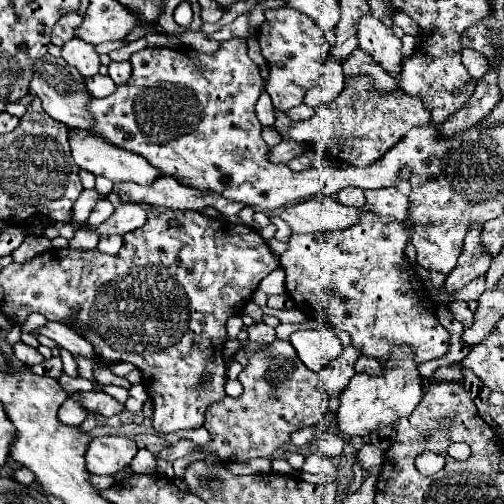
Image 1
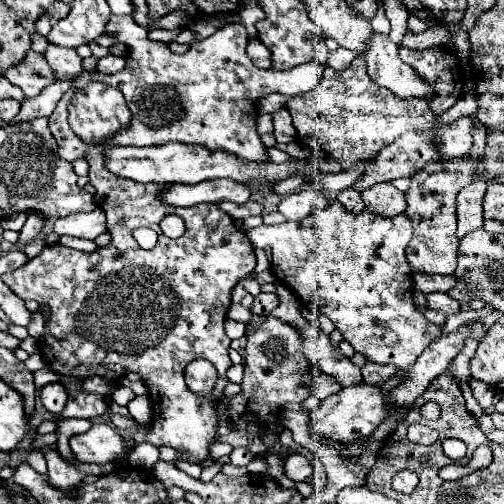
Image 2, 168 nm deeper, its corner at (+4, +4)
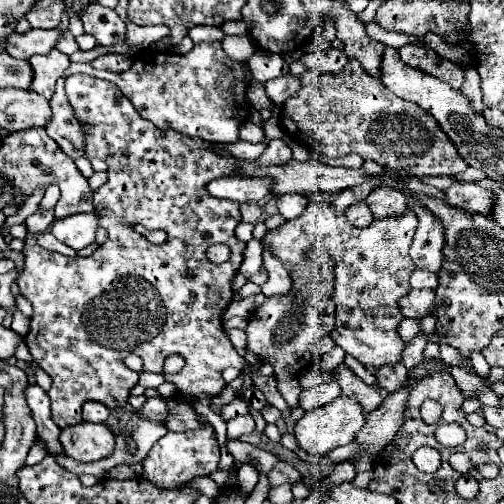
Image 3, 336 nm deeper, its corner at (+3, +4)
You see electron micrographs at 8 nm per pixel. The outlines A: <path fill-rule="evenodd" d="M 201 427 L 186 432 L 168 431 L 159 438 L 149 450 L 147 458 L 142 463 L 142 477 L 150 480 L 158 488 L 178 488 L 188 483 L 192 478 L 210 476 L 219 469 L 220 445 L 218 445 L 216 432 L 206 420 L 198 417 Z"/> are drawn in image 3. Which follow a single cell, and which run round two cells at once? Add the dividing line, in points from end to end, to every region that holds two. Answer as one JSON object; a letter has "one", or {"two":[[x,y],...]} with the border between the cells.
{"A":"one"}

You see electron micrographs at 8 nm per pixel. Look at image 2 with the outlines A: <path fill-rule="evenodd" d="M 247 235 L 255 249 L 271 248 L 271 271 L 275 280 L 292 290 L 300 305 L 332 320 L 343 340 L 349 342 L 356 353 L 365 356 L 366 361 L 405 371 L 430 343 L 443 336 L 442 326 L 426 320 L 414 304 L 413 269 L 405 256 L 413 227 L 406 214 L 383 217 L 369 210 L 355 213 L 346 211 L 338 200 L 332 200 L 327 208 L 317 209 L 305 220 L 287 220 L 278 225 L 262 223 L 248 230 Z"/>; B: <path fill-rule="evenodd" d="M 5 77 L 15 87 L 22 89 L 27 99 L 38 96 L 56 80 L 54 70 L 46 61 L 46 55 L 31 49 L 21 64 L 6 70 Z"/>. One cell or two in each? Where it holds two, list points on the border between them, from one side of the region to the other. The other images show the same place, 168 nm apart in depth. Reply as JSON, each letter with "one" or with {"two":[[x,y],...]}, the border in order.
{"A":"one","B":"one"}

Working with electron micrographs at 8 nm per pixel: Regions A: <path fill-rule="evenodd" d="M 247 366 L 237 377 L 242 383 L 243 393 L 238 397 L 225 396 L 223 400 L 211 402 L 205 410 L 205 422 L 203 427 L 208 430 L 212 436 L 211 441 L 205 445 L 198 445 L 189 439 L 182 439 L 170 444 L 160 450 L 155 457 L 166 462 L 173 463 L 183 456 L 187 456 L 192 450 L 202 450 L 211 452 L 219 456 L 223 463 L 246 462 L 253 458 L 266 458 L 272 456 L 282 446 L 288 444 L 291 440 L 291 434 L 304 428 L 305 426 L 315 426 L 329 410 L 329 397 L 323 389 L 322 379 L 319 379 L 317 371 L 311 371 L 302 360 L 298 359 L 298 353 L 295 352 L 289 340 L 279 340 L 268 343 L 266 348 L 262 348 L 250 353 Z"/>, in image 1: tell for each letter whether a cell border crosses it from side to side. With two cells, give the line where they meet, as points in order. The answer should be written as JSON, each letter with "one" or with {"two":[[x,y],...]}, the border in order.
{"A":"one"}

